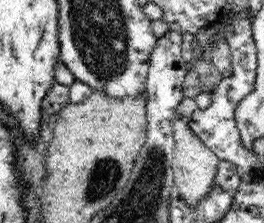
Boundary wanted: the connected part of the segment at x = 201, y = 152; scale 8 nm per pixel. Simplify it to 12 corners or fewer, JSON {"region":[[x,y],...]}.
{"region":[[176,117],[173,176],[189,203],[212,187],[221,161]]}

